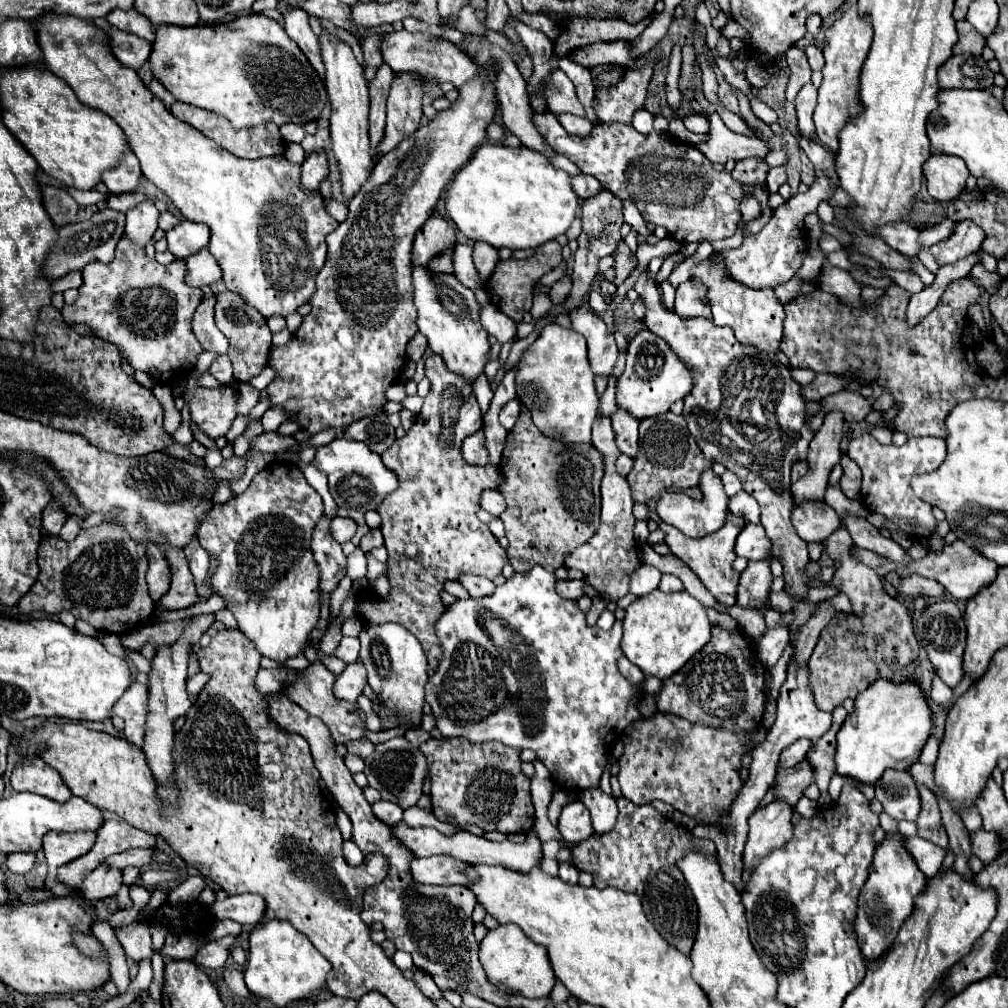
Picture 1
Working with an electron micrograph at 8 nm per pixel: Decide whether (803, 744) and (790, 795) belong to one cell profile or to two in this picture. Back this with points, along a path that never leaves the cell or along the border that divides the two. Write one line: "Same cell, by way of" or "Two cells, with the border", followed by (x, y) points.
Two cells, with the border (782, 766), (785, 768), (792, 768), (796, 765), (799, 765), (806, 758)

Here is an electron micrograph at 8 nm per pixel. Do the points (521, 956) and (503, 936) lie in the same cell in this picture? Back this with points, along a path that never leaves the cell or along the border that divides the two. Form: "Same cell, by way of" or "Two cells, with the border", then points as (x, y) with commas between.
Same cell, by way of (515, 950)

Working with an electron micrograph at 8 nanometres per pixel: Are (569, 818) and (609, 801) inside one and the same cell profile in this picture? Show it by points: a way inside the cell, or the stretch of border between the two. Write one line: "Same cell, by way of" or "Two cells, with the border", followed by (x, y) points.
Two cells, with the border (577, 798), (584, 803), (590, 812), (594, 834)

